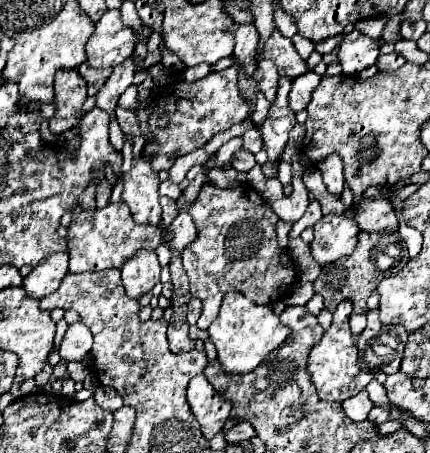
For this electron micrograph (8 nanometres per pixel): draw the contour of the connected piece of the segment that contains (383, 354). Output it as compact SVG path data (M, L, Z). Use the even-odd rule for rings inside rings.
M370 310L368 326L356 342L362 370L366 372L382 370L386 374L398 372L404 344L406 344L404 326L384 326L378 318L378 310Z

